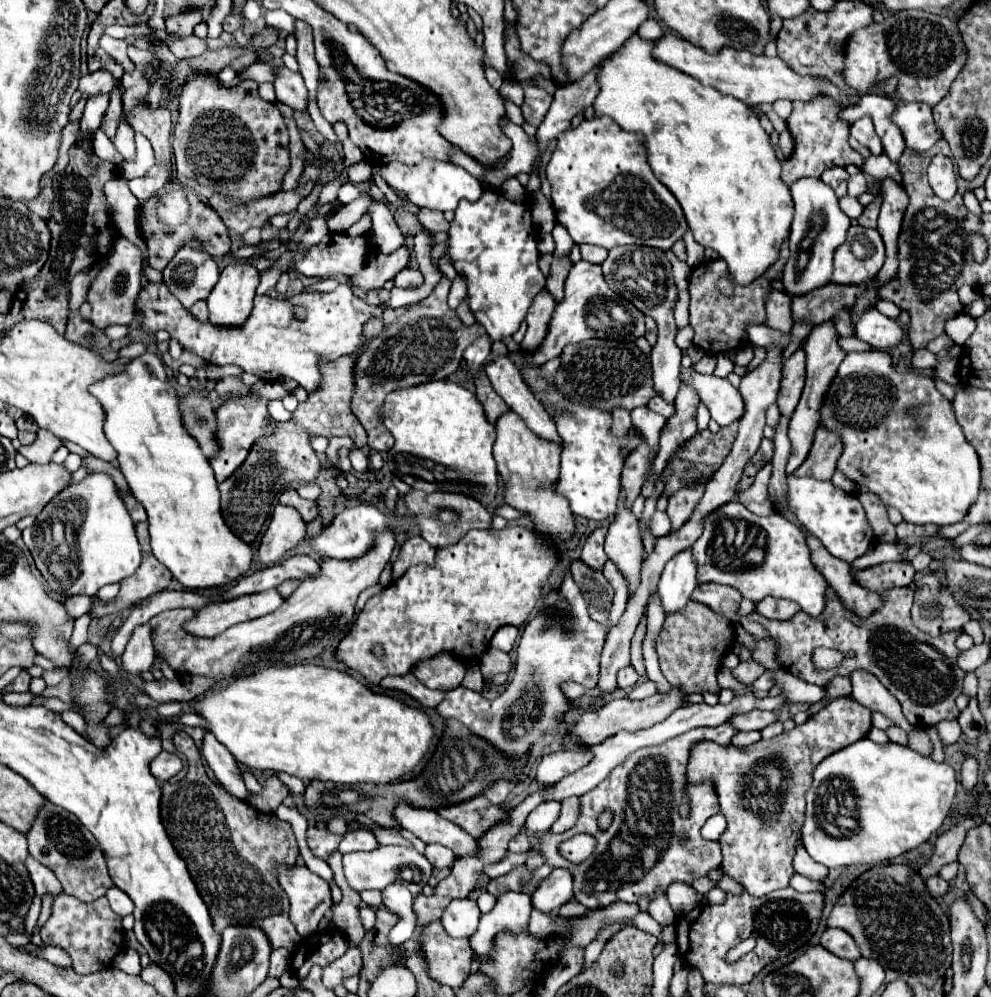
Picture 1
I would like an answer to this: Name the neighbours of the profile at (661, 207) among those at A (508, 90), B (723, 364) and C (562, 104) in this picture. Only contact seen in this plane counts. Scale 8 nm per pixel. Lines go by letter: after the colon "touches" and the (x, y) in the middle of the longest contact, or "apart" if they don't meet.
A: apart
B: apart
C: touches (562, 132)

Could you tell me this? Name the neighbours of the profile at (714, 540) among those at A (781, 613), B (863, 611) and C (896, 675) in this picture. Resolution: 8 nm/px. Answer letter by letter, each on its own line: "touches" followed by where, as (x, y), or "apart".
A: touches (781, 598)
B: touches (812, 561)
C: touches (824, 608)

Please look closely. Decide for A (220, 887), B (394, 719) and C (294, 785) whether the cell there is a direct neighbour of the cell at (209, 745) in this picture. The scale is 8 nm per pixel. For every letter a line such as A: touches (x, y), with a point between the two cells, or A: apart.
A: touches (233, 795)
B: touches (225, 747)
C: apart

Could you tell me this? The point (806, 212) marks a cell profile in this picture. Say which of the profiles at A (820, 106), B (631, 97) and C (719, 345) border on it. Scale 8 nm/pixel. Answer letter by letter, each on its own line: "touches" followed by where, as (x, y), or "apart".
A: touches (804, 176)
B: touches (793, 211)
C: touches (787, 260)

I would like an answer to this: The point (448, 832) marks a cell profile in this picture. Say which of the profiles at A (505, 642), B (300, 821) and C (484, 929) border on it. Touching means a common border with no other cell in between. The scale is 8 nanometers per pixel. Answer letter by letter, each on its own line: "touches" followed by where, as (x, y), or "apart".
A: apart
B: apart
C: apart

